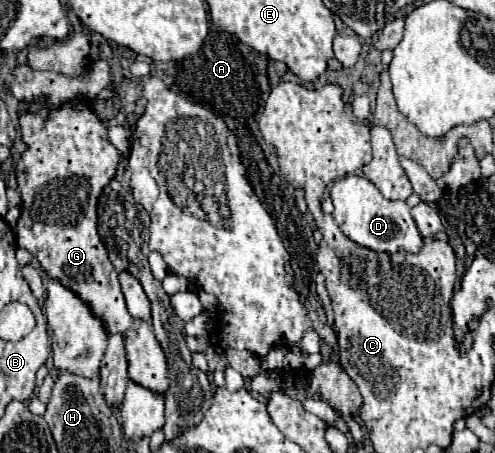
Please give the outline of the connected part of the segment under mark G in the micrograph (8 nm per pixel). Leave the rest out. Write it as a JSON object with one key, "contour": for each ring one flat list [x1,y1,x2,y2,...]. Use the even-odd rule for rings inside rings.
{"contour":[[70,106,24,114,20,116,20,130,28,150,16,164,16,178,22,196,22,214,16,226,18,246,36,256,50,278,76,290,76,294,92,306,92,312,104,320,110,334,124,334,130,380,164,394,168,388,164,352,154,338,152,326,128,314,118,272,108,262,108,254,96,230,98,196,114,178,118,166,118,150,110,144,108,130,92,108,76,112]]}

